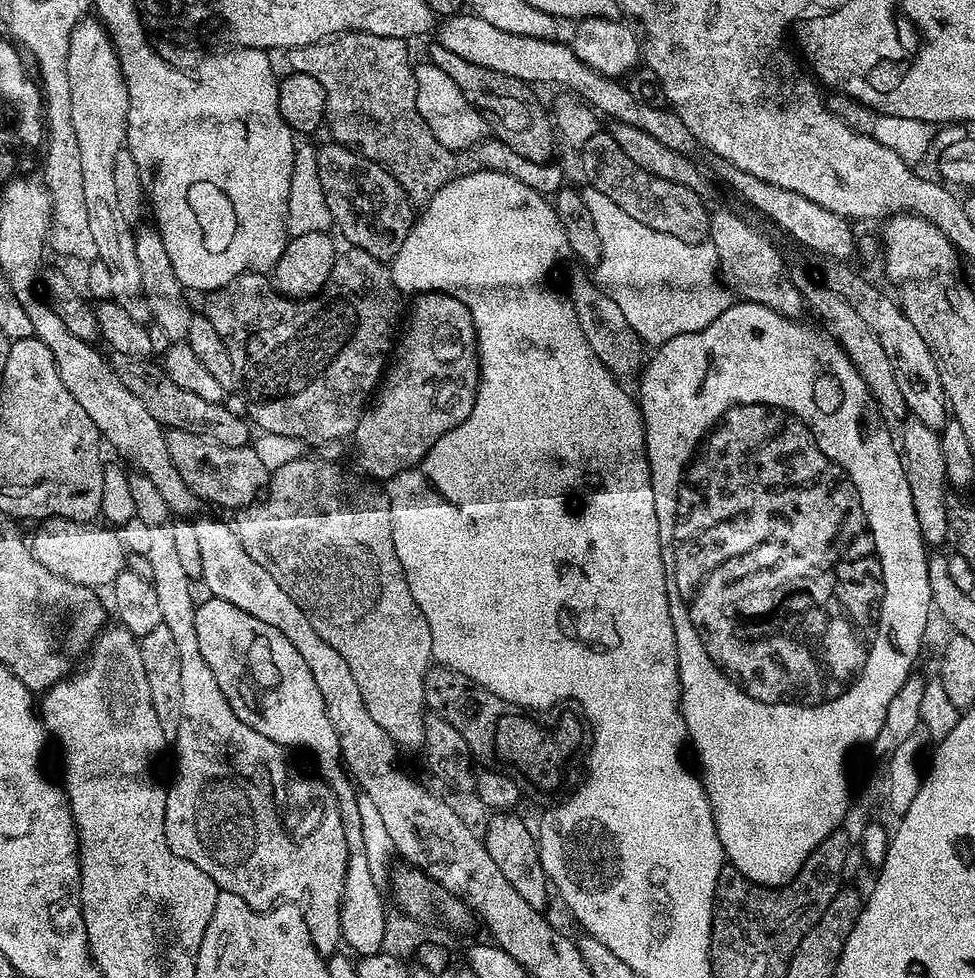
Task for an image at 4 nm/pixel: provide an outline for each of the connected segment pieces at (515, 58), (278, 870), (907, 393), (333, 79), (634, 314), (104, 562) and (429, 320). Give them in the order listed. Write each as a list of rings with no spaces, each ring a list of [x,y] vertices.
[[[475,14],[464,15],[449,16],[439,25],[438,33],[440,32],[440,36],[438,36],[438,42],[446,50],[451,50],[453,54],[459,54],[462,58],[466,58],[466,62],[474,62],[474,66],[486,66],[486,70],[498,70],[498,74],[518,78],[523,84],[533,86],[557,84],[558,87],[564,88],[560,90],[569,90],[575,97],[586,103],[589,108],[599,113],[601,117],[609,116],[609,121],[617,124],[638,126],[638,130],[646,130],[646,134],[650,134],[650,138],[658,138],[658,142],[662,142],[662,146],[670,146],[670,150],[675,152],[692,154],[695,153],[695,148],[698,148],[694,134],[686,128],[685,122],[682,122],[682,118],[672,108],[668,106],[659,108],[659,103],[643,99],[637,93],[636,97],[624,85],[625,81],[623,79],[598,74],[598,70],[594,70],[582,58],[578,58],[578,54],[572,49],[571,43],[559,44],[559,39],[556,38],[543,40],[542,38],[527,37],[526,34],[510,33],[507,30],[500,30],[498,27],[492,26],[490,22],[486,22],[484,17]]]
[[[133,471],[128,477],[128,485],[130,486],[130,498],[134,502],[134,510],[136,511],[135,519],[146,522],[150,533],[150,554],[146,557],[146,564],[148,564],[149,569],[147,568],[147,571],[150,573],[152,585],[158,590],[158,603],[162,609],[162,624],[169,628],[170,635],[174,637],[174,642],[178,645],[178,662],[182,662],[182,706],[180,707],[178,730],[174,737],[174,743],[176,743],[176,781],[173,782],[172,788],[170,784],[167,789],[166,818],[164,819],[166,842],[170,846],[170,850],[174,850],[174,854],[178,854],[178,858],[186,858],[190,862],[194,862],[194,866],[198,866],[198,870],[206,870],[206,874],[210,874],[210,878],[214,878],[214,882],[219,886],[221,892],[238,894],[238,898],[242,898],[242,902],[246,902],[254,910],[267,912],[277,907],[281,902],[297,905],[301,914],[306,918],[306,926],[310,930],[310,938],[314,942],[314,946],[320,951],[321,956],[327,958],[333,955],[339,949],[336,947],[341,947],[342,944],[340,938],[342,934],[342,918],[340,917],[342,902],[336,902],[336,900],[342,900],[338,896],[344,896],[344,881],[348,878],[348,843],[344,837],[338,802],[335,796],[329,792],[327,784],[321,782],[315,775],[312,775],[313,777],[304,776],[301,780],[292,780],[292,768],[288,765],[289,753],[286,749],[281,744],[270,742],[270,738],[258,734],[258,730],[246,726],[240,721],[238,714],[234,714],[230,702],[226,702],[218,682],[214,679],[214,670],[210,670],[210,666],[206,666],[206,658],[202,658],[202,649],[198,647],[198,634],[194,630],[194,614],[198,600],[197,597],[192,597],[193,581],[188,579],[186,569],[180,564],[178,545],[174,539],[174,513],[166,506],[166,498],[162,498],[162,494],[158,494],[158,489],[141,472]]]
[[[828,260],[825,265],[822,283],[830,290],[842,294],[846,302],[850,302],[851,308],[866,321],[870,330],[874,330],[878,342],[882,342],[886,349],[886,354],[894,366],[894,374],[898,378],[898,387],[902,389],[902,398],[906,398],[906,409],[911,419],[921,420],[926,426],[937,430],[945,428],[950,419],[948,399],[942,386],[940,366],[930,346],[926,346],[926,338],[922,338],[922,334],[914,330],[914,322],[906,318],[899,303],[891,295],[888,297],[882,289],[875,288],[866,277],[859,276],[851,268],[851,263]]]
[[[342,32],[338,36],[321,40],[319,44],[287,49],[287,67],[310,74],[322,82],[322,90],[326,90],[326,128],[332,131],[331,139],[385,168],[402,186],[413,205],[427,204],[430,198],[434,198],[434,194],[438,194],[438,190],[442,190],[442,186],[457,180],[459,176],[475,172],[505,172],[510,174],[510,178],[518,178],[522,186],[530,186],[545,198],[555,197],[565,187],[564,172],[556,162],[530,162],[530,158],[522,158],[522,154],[510,150],[510,146],[498,138],[485,138],[479,144],[463,148],[461,152],[442,146],[442,142],[434,138],[430,126],[426,126],[422,114],[418,114],[416,73],[414,60],[408,57],[408,47],[405,41],[398,38],[382,38],[369,32]]]
[[[585,187],[583,193],[586,206],[590,206],[594,226],[600,228],[598,238],[602,238],[602,258],[594,268],[595,283],[600,285],[606,296],[618,302],[618,310],[626,314],[626,322],[630,322],[630,326],[645,345],[659,346],[670,338],[678,338],[678,334],[702,330],[710,326],[710,322],[714,322],[718,314],[727,310],[730,306],[730,293],[718,275],[720,263],[711,242],[678,242],[678,238],[670,238],[670,234],[662,234],[658,230],[650,230],[650,226],[642,226],[642,222],[630,218],[626,210],[618,210],[618,206],[614,206],[614,202],[610,202],[610,198],[602,194],[602,190]]]
[[[45,520],[39,525],[36,537],[31,537],[32,551],[38,562],[54,574],[87,588],[103,589],[111,586],[120,572],[125,571],[126,553],[120,537],[111,527],[95,528],[92,522],[78,520]]]
[[[422,292],[413,300],[416,301],[412,304],[408,325],[403,325],[402,335],[391,353],[390,363],[378,385],[378,391],[365,407],[356,431],[350,437],[351,443],[356,443],[356,464],[361,468],[359,471],[376,482],[395,481],[403,472],[413,471],[434,446],[434,442],[442,438],[442,434],[466,422],[466,418],[470,418],[470,410],[474,410],[476,385],[480,382],[476,327],[470,310],[466,310],[466,306],[456,296],[445,292]]]

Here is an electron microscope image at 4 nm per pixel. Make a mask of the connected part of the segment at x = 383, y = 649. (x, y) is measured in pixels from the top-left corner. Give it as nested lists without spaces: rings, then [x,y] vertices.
[[[301,458],[294,462],[286,462],[277,472],[271,473],[270,483],[266,489],[266,495],[259,502],[253,502],[247,508],[235,513],[236,537],[242,542],[246,554],[262,566],[262,570],[270,570],[270,578],[298,602],[298,606],[310,618],[310,626],[346,658],[346,666],[350,666],[350,673],[354,676],[354,681],[358,684],[362,699],[366,704],[366,709],[370,712],[370,717],[374,722],[378,722],[386,730],[393,742],[401,749],[419,749],[424,742],[424,722],[426,719],[426,705],[423,700],[423,675],[433,663],[432,639],[430,638],[430,626],[414,598],[410,594],[410,586],[406,582],[406,574],[398,562],[398,554],[394,550],[394,530],[392,529],[392,502],[389,493],[384,493],[383,487],[361,478],[359,475],[351,476],[344,468],[339,468],[336,464],[331,464],[328,460],[307,460]]]

